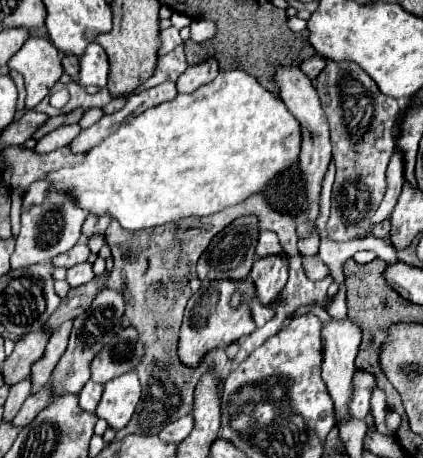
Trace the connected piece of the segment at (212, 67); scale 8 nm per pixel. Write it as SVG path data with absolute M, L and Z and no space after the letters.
M206 59L204 63L200 65L192 65L188 67L180 79L176 81L178 85L178 93L190 93L190 91L196 91L198 87L214 81L218 75L218 63L216 59Z

